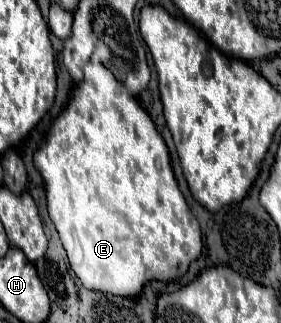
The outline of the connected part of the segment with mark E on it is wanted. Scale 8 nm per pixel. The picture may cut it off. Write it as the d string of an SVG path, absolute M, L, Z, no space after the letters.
M91 63L89 67L85 67L83 81L77 83L65 111L55 119L53 127L49 129L49 133L43 137L39 149L35 151L35 169L41 173L41 177L45 181L49 217L51 217L51 221L55 223L55 227L59 231L59 237L61 237L63 247L67 251L69 265L71 265L73 273L79 277L79 281L87 289L105 291L105 293L123 295L123 297L135 297L135 295L141 293L143 285L147 281L151 281L151 279L159 279L159 281L179 279L181 273L189 267L189 263L195 261L201 255L201 249L203 249L201 229L199 229L199 223L193 217L191 209L187 207L185 197L181 195L181 191L177 187L177 181L175 181L173 171L171 171L171 159L169 159L169 151L167 151L165 141L157 133L155 123L151 121L149 113L139 105L139 101L133 95L129 95L129 91L125 91L123 83L117 83L117 79L113 79L113 73L103 63Z

